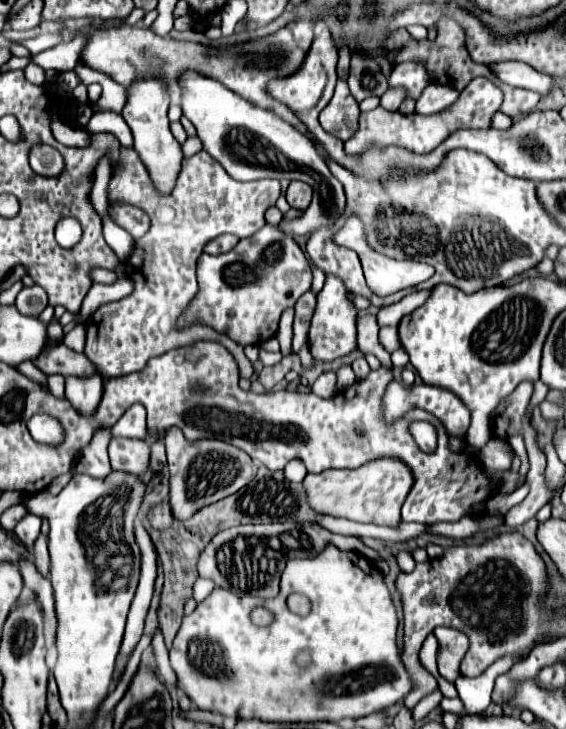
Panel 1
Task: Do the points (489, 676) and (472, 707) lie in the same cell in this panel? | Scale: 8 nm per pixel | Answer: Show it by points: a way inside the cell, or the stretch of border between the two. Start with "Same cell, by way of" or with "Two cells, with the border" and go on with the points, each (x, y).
Same cell, by way of (482, 692)

